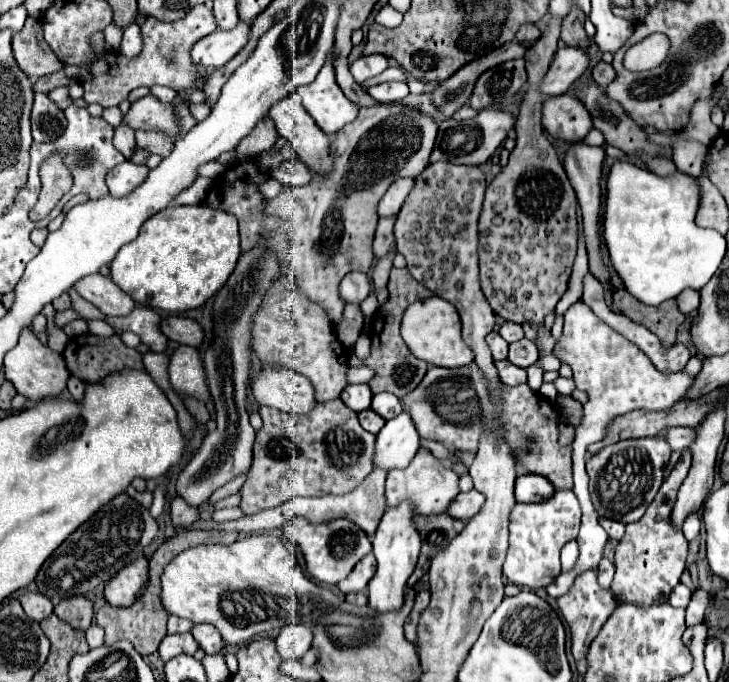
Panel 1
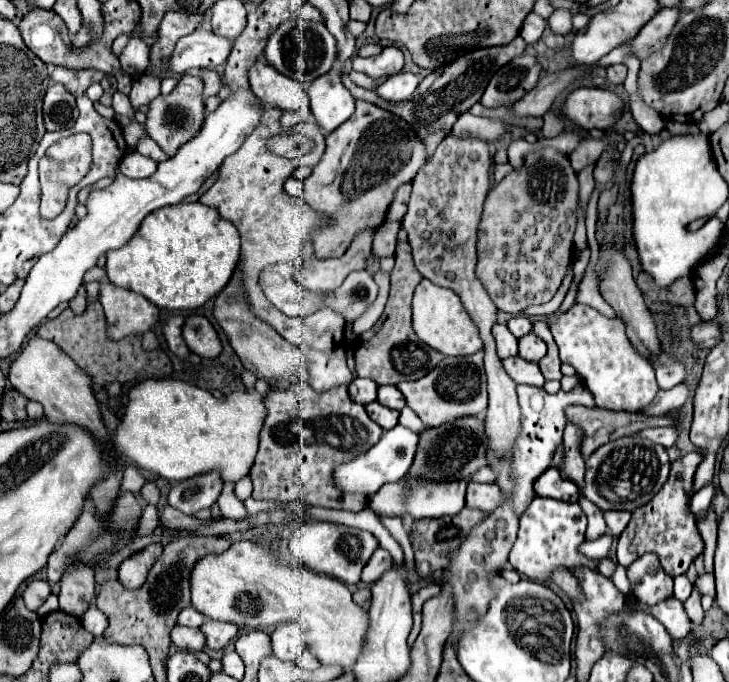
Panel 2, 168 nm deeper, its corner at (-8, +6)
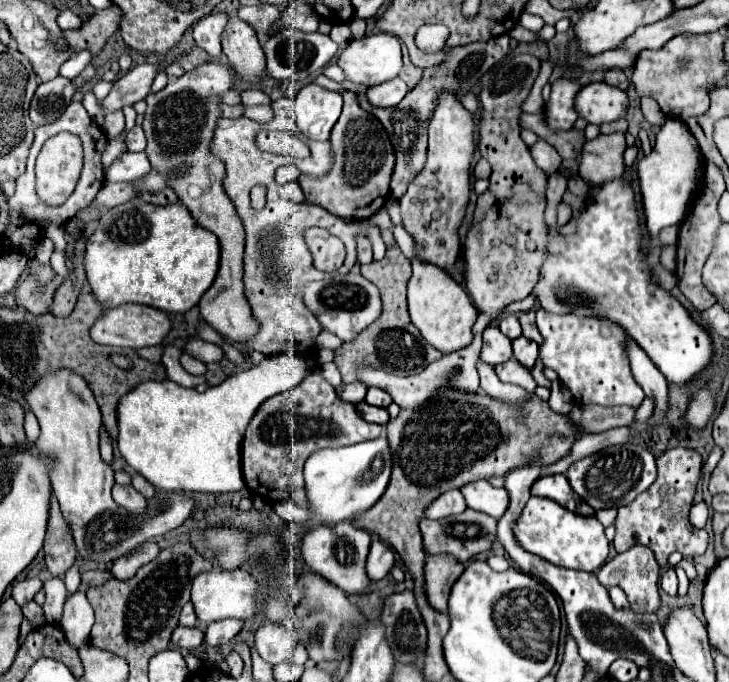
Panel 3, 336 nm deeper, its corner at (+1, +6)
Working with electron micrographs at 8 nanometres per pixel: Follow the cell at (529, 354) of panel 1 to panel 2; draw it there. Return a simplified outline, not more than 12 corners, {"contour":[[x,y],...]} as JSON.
{"contour":[[529,332],[519,338],[519,356],[539,362],[547,352],[545,342]]}

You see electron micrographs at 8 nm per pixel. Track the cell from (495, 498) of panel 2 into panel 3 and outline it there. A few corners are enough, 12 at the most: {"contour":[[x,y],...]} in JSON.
{"contour":[[486,480],[460,488],[468,508],[500,518],[508,492]]}

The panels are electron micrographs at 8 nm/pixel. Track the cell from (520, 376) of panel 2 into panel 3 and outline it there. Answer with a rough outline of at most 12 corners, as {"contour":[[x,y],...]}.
{"contour":[[516,358],[498,364],[500,380],[534,392],[530,370]]}

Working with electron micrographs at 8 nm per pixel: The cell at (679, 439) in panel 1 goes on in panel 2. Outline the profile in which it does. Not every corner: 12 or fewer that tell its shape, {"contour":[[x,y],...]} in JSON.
{"contour":[[647,428],[635,434],[665,448],[677,440],[677,428]]}

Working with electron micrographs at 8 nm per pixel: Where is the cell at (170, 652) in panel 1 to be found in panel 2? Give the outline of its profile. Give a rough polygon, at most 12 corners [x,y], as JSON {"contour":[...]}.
{"contour":[[175,626],[171,640],[179,650],[199,652],[205,636],[199,628]]}

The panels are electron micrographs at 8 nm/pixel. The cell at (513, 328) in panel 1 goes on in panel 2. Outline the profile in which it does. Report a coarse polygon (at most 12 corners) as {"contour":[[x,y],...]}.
{"contour":[[523,314],[509,320],[507,328],[515,338],[531,332],[531,320]]}

